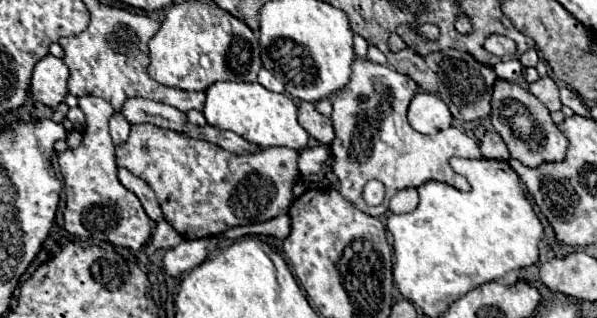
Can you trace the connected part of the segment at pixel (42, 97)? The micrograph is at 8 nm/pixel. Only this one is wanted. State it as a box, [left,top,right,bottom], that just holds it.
[31,55,69,109]

